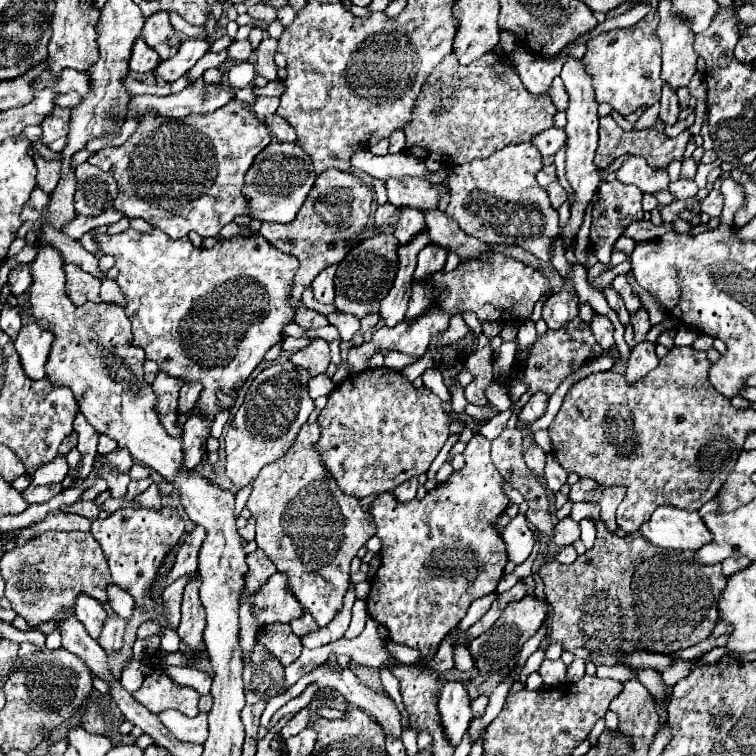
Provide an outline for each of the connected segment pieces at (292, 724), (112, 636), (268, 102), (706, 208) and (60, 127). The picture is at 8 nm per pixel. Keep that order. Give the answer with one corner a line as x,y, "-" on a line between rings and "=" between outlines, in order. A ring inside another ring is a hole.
306,707
306,709
302,709
292,721
288,721
282,729
280,729
280,735
282,735
282,739
288,739
288,737
292,737
294,733
300,733
304,727
306,727
306,723
308,723
308,719
310,719
310,707
=
118,615
116,617
108,617
104,629
102,629
102,635
98,639
100,647
106,651
106,653
116,653
122,649
122,635
124,635
124,627
126,627
126,621
120,619
=
256,97
256,103
254,103
254,111
258,113
258,117
260,119
266,119
266,117
270,117
270,115
274,115
276,113
276,109
278,109
278,105
280,105
280,101
278,99
270,99
270,97
=
712,189
702,203
702,213
708,213
710,217
720,217
722,209
723,197
720,189
=
64,107
52,109
52,113
48,113
48,117
42,123
44,143
50,145
58,137
66,137
68,135
68,121
70,121
70,109
64,109

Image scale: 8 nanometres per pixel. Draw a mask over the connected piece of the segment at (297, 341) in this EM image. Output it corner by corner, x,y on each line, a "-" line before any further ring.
287,336
282,341
282,350
294,352
302,349
302,347
306,347
306,345
310,345
310,343
312,343
311,338
293,338

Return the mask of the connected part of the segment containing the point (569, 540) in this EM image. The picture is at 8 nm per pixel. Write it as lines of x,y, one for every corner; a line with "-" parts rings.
566,517
566,519
558,521
558,525
554,529
554,537
552,537
552,541
548,541
546,555
552,559
558,553
558,549
562,549
564,545
572,545
578,539
580,539
578,523
574,523
570,517

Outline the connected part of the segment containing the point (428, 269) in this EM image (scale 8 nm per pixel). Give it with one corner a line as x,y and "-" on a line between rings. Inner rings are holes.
428,243
420,253
418,253
418,265
416,265
416,279
422,279
426,275
432,275
436,271
442,271
444,263
446,263
446,255
448,249
444,249
442,245
434,245

